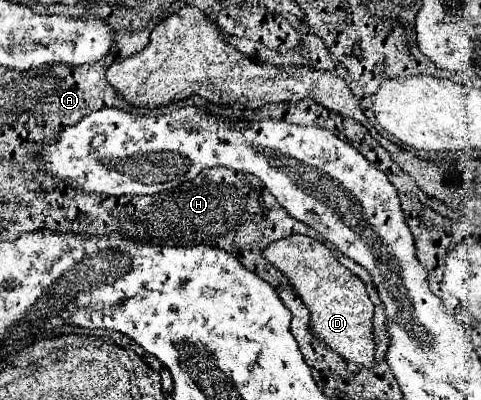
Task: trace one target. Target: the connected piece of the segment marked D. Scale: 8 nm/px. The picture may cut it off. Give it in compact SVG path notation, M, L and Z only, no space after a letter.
M275 245L263 249L263 259L279 269L291 283L293 291L309 309L309 333L323 341L331 351L339 353L347 363L345 369L357 373L357 343L373 341L373 303L365 291L365 283L345 269L335 255L323 245Z

